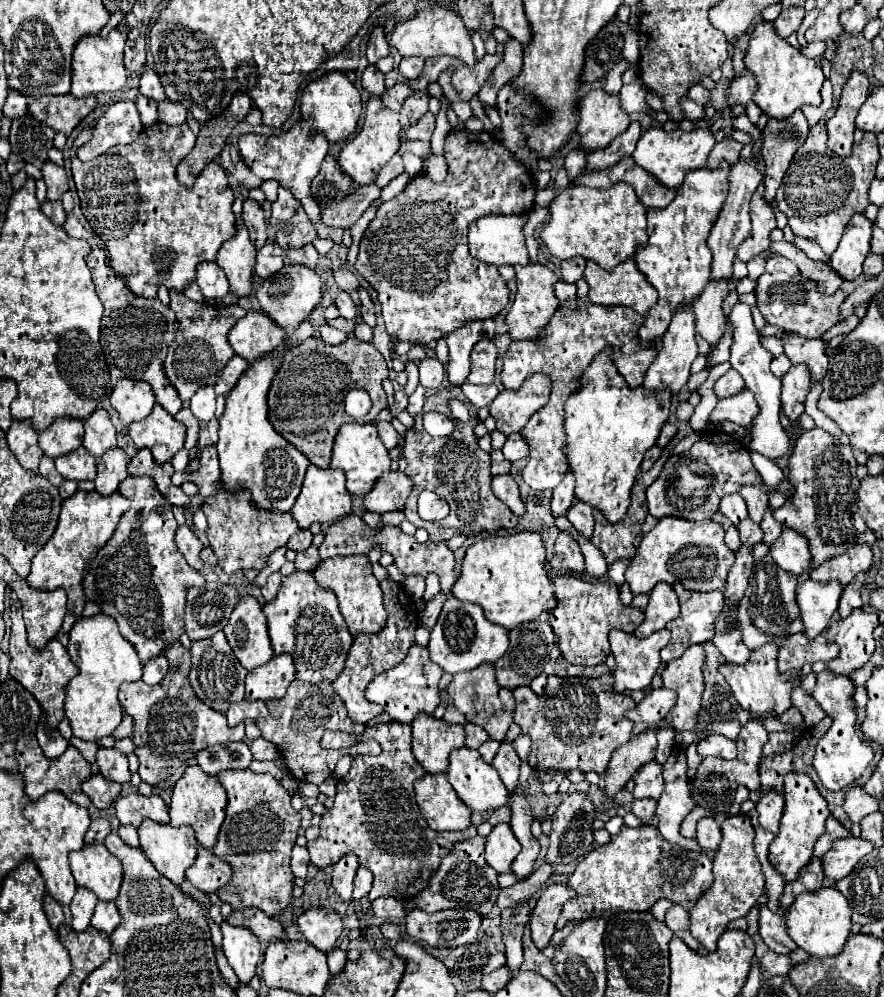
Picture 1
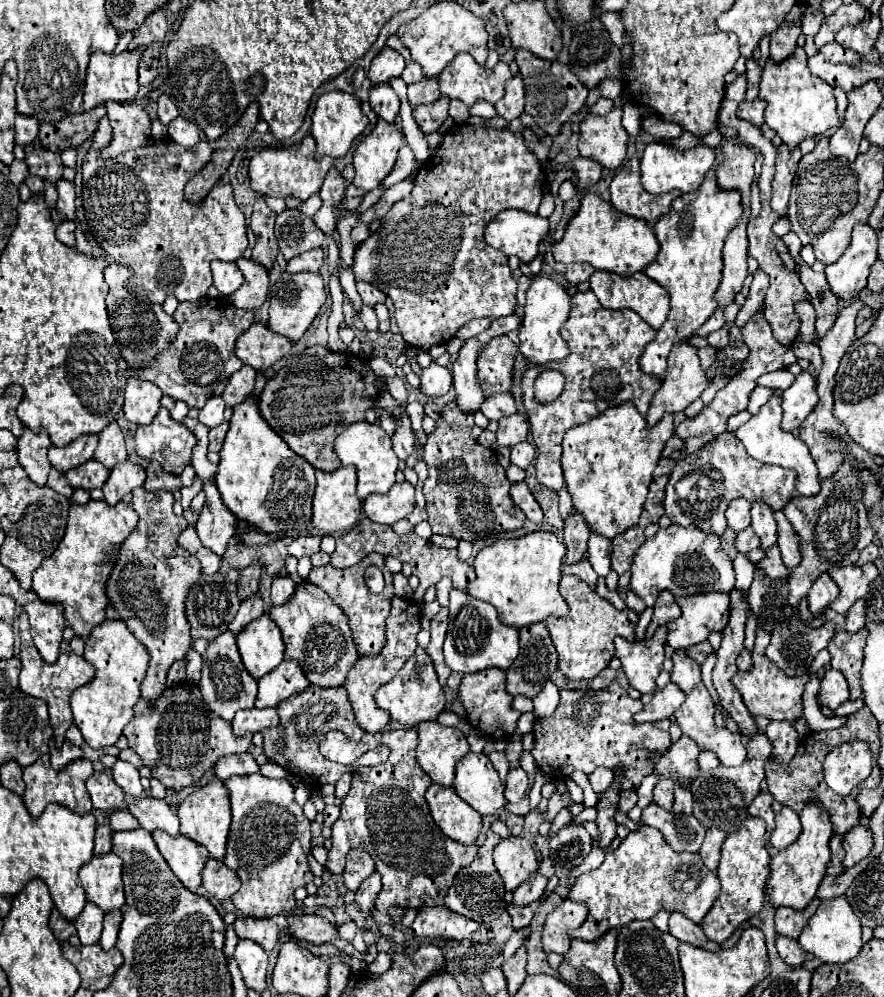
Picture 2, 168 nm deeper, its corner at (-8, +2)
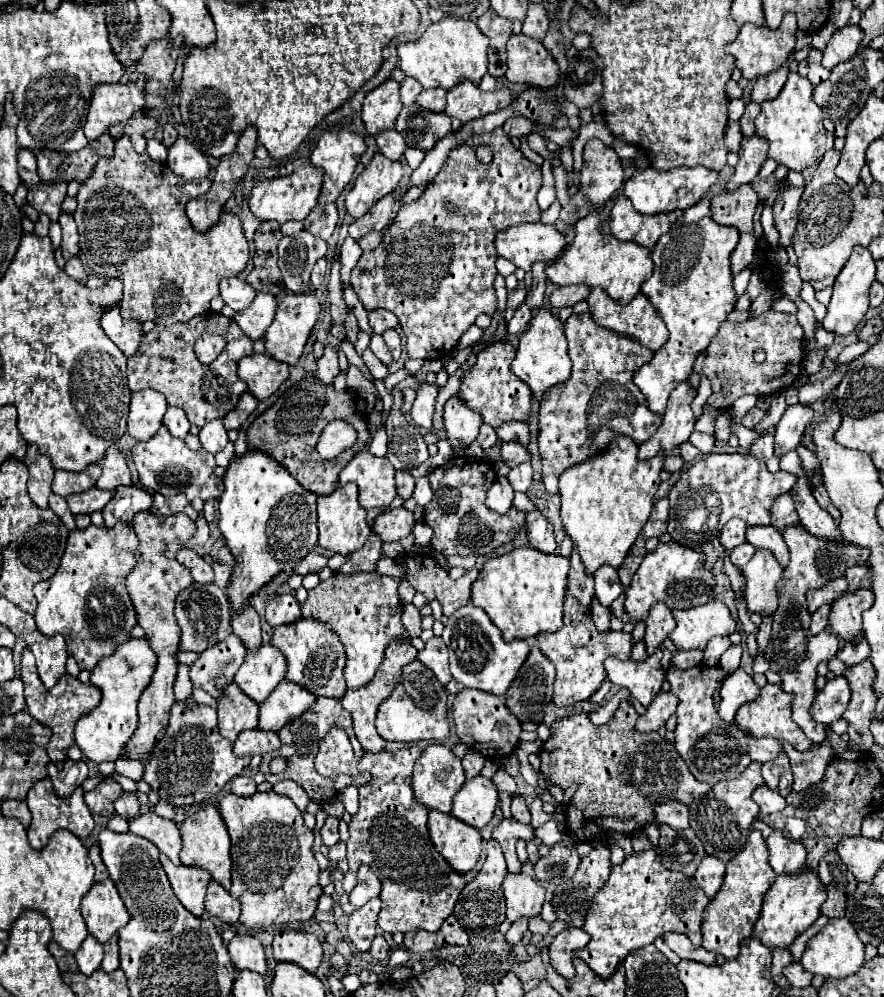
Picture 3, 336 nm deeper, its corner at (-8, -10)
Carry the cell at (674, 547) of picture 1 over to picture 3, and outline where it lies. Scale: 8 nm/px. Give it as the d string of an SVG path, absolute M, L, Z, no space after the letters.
M676 541L660 543L656 551L646 553L630 587L626 589L626 613L632 621L642 621L648 617L648 611L654 603L666 603L670 609L692 609L698 605L706 605L714 597L716 577L710 569L706 569L706 559L702 551L694 551Z

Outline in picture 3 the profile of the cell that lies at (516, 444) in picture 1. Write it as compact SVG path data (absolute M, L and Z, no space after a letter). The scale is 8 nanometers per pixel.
M522 463L522 465L514 467L508 473L508 481L514 487L514 491L528 491L528 487L532 483L532 465L530 463Z

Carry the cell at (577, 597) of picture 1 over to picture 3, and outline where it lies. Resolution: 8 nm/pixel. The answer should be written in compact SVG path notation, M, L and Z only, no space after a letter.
M566 595L564 601L564 627L556 633L544 631L538 637L538 647L556 667L556 681L554 681L554 703L558 707L574 705L576 701L584 701L596 693L596 689L606 679L604 659L618 657L630 659L632 637L624 631L598 631L592 623L588 607L584 607L576 597Z

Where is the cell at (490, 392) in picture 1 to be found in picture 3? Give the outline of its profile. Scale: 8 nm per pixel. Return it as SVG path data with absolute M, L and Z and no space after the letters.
M506 421L500 427L496 427L496 435L500 437L500 441L518 441L524 447L530 441L528 425L524 421Z

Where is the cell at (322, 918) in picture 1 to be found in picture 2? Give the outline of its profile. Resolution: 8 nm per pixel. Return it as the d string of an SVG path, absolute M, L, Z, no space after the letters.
M288 915L288 933L296 941L312 945L332 943L338 937L336 925L326 921L322 915Z

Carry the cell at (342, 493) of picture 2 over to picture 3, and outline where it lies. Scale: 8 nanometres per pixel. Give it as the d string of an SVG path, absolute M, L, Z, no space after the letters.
M346 483L338 487L334 493L318 497L318 529L320 529L318 545L332 553L346 555L360 549L368 541L368 537L372 535L372 529L366 523L366 511L358 503L356 483Z

